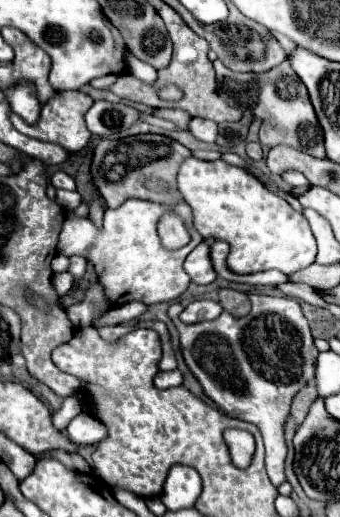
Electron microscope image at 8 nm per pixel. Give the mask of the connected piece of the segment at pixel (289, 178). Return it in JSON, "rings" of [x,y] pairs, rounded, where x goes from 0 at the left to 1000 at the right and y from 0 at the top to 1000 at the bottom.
{"rings":[[[865,327],[835,331],[835,335],[829,335],[829,346],[835,346],[835,354],[853,358],[853,362],[871,362],[871,358],[906,358],[906,346],[900,346],[882,331],[865,331]]]}

